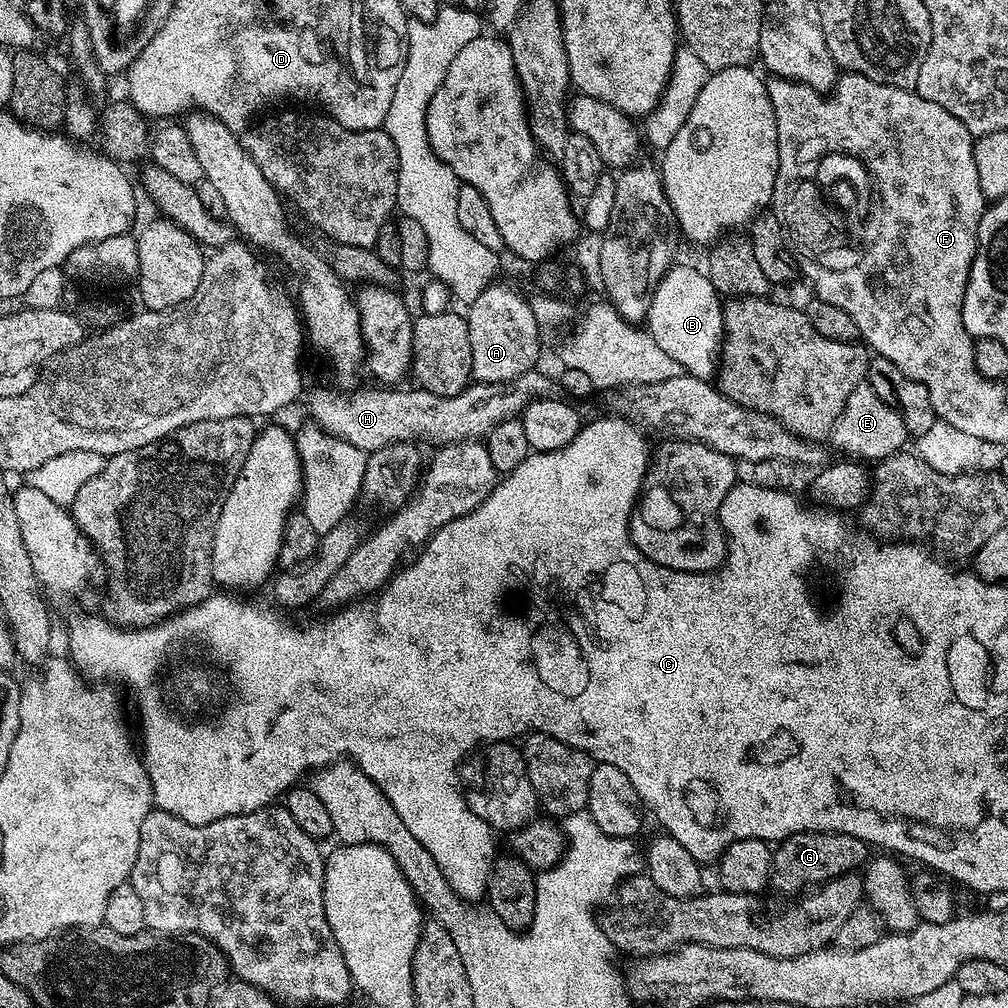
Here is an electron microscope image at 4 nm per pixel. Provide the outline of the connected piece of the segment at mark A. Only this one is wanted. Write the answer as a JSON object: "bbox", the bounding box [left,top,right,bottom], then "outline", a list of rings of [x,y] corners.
{"bbox":[466,282,542,384],"outline":[[[493,282],[488,285],[478,298],[474,298],[468,305],[466,319],[468,321],[468,333],[470,334],[470,358],[472,359],[472,380],[481,384],[493,384],[503,380],[512,380],[521,376],[524,372],[531,372],[537,367],[536,359],[540,356],[540,341],[542,335],[535,322],[534,311],[528,305],[527,295],[515,292],[508,284]]]}

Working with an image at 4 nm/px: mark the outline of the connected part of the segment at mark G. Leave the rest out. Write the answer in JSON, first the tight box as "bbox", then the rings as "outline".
{"bbox":[770,832,870,894],"outline":[[[796,832],[775,845],[770,884],[773,889],[776,887],[780,892],[800,894],[838,876],[863,869],[869,859],[870,846],[862,838],[837,832]]]}

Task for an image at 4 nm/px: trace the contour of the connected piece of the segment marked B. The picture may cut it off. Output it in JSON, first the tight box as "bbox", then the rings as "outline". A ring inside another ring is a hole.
{"bbox":[644,262,723,381],"outline":[[[678,262],[660,279],[644,322],[657,345],[675,359],[687,375],[711,381],[717,373],[719,351],[723,345],[723,305],[705,271]]]}

